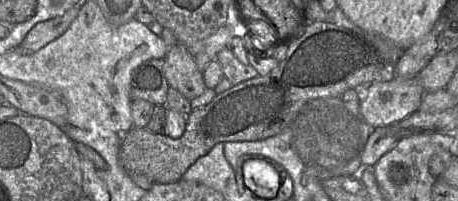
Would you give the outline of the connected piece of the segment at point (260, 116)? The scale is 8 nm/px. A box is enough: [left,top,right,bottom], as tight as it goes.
[119,22,404,184]

